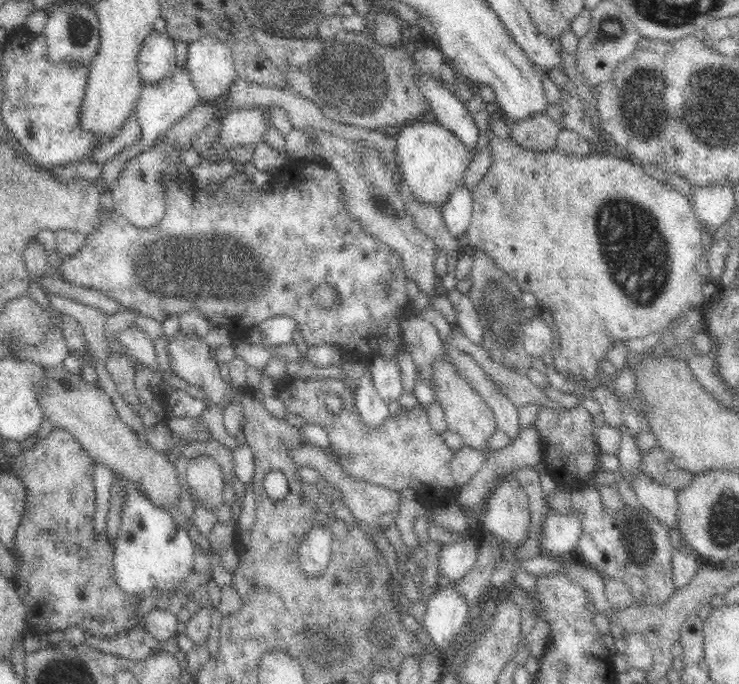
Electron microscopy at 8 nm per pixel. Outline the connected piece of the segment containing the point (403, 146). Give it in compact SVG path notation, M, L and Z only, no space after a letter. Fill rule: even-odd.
M426 119L416 124L410 122L393 133L398 139L395 152L404 181L420 201L440 207L453 188L461 184L464 171L476 152L471 152L458 135L437 120Z

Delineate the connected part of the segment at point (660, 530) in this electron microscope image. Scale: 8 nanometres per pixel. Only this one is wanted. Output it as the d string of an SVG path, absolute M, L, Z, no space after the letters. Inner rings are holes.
M577 488L572 490L572 507L576 507L584 516L584 532L578 542L578 554L585 566L594 569L600 575L618 577L629 589L633 604L664 606L674 593L671 579L672 544L670 543L670 527L654 517L646 507L635 503L632 506L624 503L614 514L615 524L606 528L606 516L602 508L603 497L599 488ZM588 506L590 506L590 530L588 530ZM590 532L590 539L588 539ZM606 532L606 544L604 544Z

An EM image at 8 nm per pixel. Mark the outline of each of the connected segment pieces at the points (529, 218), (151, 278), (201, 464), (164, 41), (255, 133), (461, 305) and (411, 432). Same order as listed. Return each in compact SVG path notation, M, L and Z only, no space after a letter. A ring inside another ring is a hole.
M475 93L465 104L478 129L479 135L487 134L488 140L490 140L487 147L488 151L490 151L488 170L484 178L476 186L472 187L473 211L466 234L470 238L467 245L486 251L496 261L496 265L498 265L502 272L510 274L512 279L517 280L522 292L532 292L539 306L549 310L553 322L558 328L560 337L558 350L554 351L550 356L556 371L569 374L583 381L590 381L595 377L601 361L605 359L606 350L613 343L624 343L630 339L645 338L655 333L660 334L665 326L673 323L687 310L704 304L702 286L704 286L705 280L700 275L700 266L706 263L707 260L705 238L708 234L702 234L704 227L699 222L690 199L680 193L680 191L667 187L660 180L656 179L652 170L644 171L642 166L634 164L628 158L618 159L615 156L588 155L583 158L578 153L564 153L556 149L537 152L536 150L525 148L518 144L518 142L515 142L512 137L498 137L494 133L490 125L489 113L486 111L486 103L487 100L482 100L481 96Z
M306 164L306 166L286 166L282 172L282 182L278 182L274 188L259 191L252 184L247 184L247 175L236 172L232 176L223 180L223 191L215 197L209 197L204 189L192 189L192 182L183 182L179 179L170 180L166 184L166 204L165 213L156 226L147 229L139 229L132 226L118 211L113 208L99 208L97 214L97 227L85 236L84 244L81 249L72 256L65 257L57 266L56 274L64 282L71 282L74 286L83 286L90 290L98 290L104 296L111 298L126 307L136 311L144 317L152 317L160 322L164 320L169 313L176 313L181 316L186 310L194 306L200 309L200 312L206 315L210 321L210 326L225 329L230 335L235 337L248 334L248 327L260 325L268 319L278 315L290 315L298 321L299 341L307 341L308 347L319 346L324 343L340 346L345 350L356 350L360 354L373 354L375 356L386 356L398 360L398 353L404 350L405 344L402 341L400 333L400 323L404 316L410 313L408 290L411 289L411 283L406 276L404 261L398 251L392 249L388 243L374 237L364 229L358 217L354 217L342 203L342 177L332 168L321 164ZM328 281L336 285L342 304L334 310L324 310L312 304L309 298L309 292L314 285Z
M202 453L190 459L186 477L187 488L196 502L213 508L214 512L222 506L224 472L214 457Z
M153 30L144 39L138 53L138 72L143 84L156 84L175 67L174 38Z
M259 108L234 110L219 120L219 130L207 153L199 155L199 162L220 164L230 152L246 146L258 145L265 140L263 114Z
M455 288L448 292L454 310L455 325L460 333L476 347L483 348L485 344L485 328L480 322L480 317L475 311L472 301L466 294L461 294Z
M332 378L318 380L318 397L314 390L308 392L308 384L300 384L299 380L283 383L276 389L275 398L284 405L289 414L301 419L303 424L315 425L324 429L328 436L332 456L338 469L350 481L376 484L393 492L426 488L428 496L444 494L457 488L451 472L453 451L442 442L442 437L435 432L422 406L406 411L401 409L396 416L390 414L380 422L380 426L369 426L363 422L356 407L356 392ZM299 390L306 394L305 399L298 399ZM328 395L338 395L344 400L343 412L336 416L326 410L324 399Z

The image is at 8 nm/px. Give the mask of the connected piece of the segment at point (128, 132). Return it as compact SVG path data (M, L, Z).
M132 107L124 124L117 133L114 138L105 142L100 149L94 150L86 160L96 159L100 161L100 163L107 163L110 159L114 158L119 153L123 153L128 147L133 146L141 140L143 133L136 107Z

